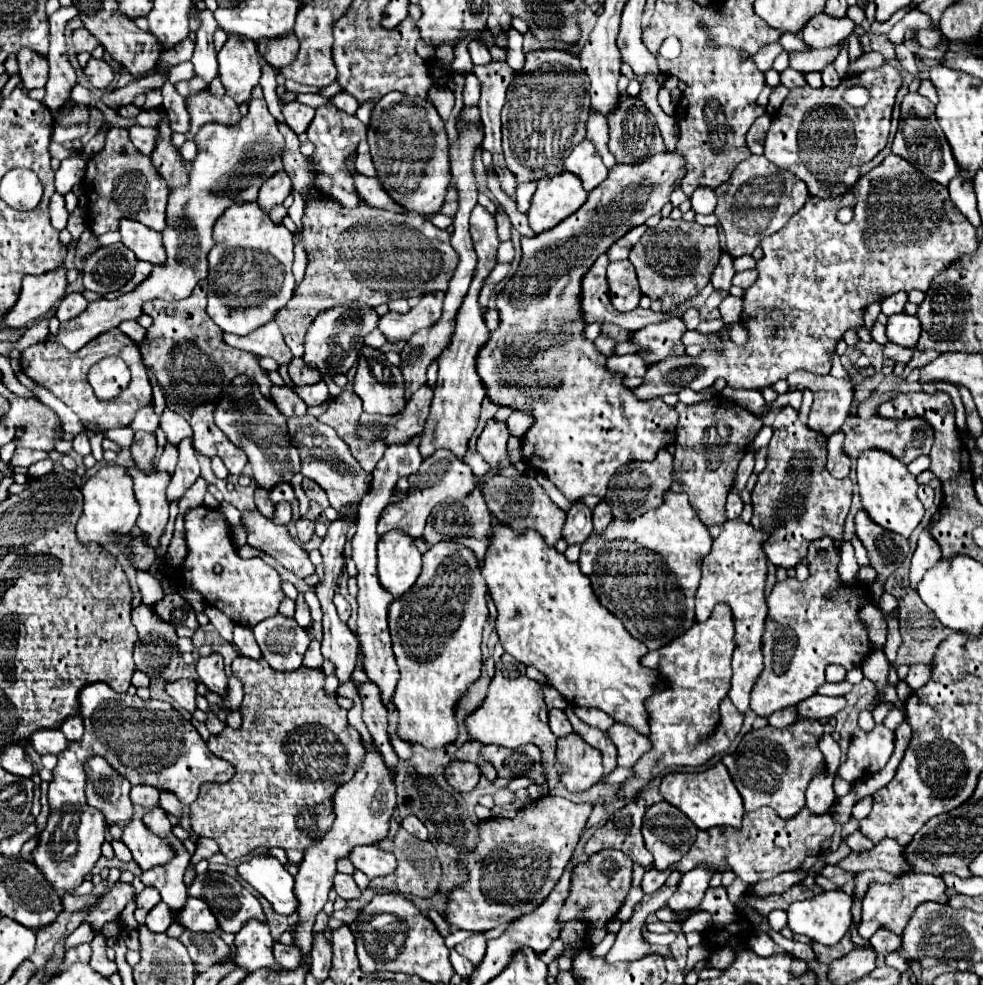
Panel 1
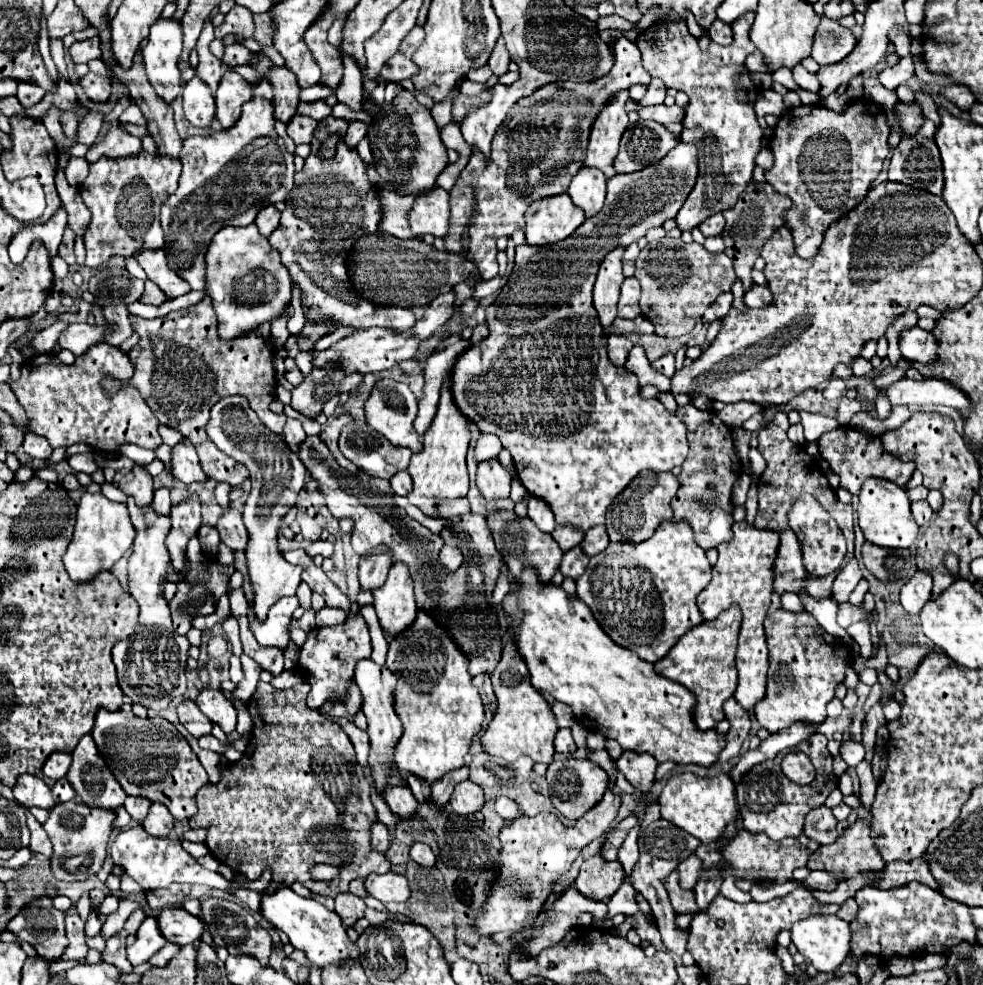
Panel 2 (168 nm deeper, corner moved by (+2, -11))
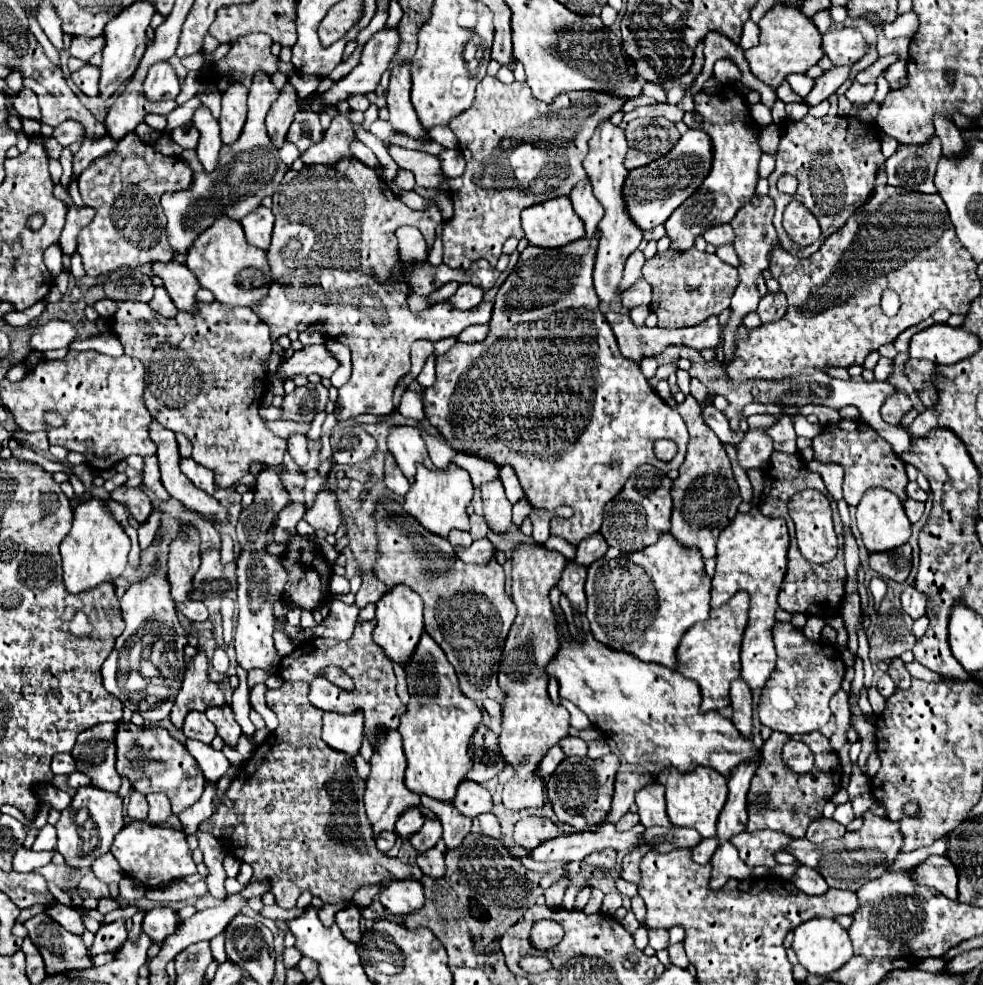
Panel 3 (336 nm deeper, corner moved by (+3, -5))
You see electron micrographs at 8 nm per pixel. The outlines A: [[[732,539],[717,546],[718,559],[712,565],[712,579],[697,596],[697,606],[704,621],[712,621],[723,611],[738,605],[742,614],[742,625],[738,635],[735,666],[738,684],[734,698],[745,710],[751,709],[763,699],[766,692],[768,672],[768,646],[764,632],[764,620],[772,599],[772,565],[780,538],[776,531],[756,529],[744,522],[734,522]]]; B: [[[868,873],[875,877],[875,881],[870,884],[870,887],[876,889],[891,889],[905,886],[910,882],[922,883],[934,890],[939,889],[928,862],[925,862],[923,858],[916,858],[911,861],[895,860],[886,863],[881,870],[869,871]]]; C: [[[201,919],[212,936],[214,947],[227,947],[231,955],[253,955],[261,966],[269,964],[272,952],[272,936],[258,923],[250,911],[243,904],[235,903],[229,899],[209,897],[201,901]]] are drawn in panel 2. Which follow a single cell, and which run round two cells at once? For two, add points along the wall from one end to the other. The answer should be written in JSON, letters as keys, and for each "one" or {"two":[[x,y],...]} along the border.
{"A":"one","B":"one","C":"one"}

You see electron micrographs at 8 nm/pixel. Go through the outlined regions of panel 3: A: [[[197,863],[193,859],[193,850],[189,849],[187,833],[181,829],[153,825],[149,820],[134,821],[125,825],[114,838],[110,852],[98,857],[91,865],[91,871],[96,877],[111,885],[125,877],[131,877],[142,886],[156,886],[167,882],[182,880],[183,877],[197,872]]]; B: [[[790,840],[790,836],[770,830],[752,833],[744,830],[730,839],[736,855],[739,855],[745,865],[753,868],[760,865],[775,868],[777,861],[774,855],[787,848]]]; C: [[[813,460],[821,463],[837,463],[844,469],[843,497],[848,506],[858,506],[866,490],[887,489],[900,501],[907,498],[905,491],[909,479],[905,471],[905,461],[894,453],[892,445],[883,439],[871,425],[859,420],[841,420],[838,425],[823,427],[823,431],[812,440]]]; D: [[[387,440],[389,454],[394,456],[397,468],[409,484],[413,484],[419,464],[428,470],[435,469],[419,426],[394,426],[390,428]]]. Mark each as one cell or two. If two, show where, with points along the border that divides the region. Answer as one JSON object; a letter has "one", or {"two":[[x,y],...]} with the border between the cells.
{"A":{"two":[[108,852],[114,857],[125,875]]},"B":"one","C":"one","D":"one"}

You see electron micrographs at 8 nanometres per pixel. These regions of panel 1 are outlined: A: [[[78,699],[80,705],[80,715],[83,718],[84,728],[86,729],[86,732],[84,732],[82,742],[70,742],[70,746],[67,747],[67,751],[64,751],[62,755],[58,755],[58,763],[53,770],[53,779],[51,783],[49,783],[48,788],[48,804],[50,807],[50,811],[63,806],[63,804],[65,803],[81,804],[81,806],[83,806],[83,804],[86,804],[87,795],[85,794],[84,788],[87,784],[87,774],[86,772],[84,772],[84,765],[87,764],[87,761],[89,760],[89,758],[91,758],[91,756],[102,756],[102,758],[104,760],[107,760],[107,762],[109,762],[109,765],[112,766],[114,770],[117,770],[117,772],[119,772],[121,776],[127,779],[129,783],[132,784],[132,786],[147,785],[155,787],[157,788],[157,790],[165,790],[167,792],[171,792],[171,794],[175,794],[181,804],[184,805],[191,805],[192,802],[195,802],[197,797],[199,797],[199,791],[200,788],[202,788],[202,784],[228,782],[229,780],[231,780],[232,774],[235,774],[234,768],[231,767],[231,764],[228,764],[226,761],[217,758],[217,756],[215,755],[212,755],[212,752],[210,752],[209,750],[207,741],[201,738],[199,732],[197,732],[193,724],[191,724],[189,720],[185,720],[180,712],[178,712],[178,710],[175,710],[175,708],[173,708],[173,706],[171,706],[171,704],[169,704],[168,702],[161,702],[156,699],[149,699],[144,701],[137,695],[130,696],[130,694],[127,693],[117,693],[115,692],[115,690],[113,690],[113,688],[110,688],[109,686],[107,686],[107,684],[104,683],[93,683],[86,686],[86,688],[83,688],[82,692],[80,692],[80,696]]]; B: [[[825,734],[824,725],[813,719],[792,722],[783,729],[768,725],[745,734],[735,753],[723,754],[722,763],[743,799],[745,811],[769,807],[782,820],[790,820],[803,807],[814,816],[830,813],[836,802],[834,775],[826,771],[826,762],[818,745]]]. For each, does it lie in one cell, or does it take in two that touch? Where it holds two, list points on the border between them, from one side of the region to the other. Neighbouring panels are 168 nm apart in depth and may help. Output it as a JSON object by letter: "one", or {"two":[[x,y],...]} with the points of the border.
{"A":"one","B":{"two":[[825,771],[818,773],[806,787],[806,806]]}}

